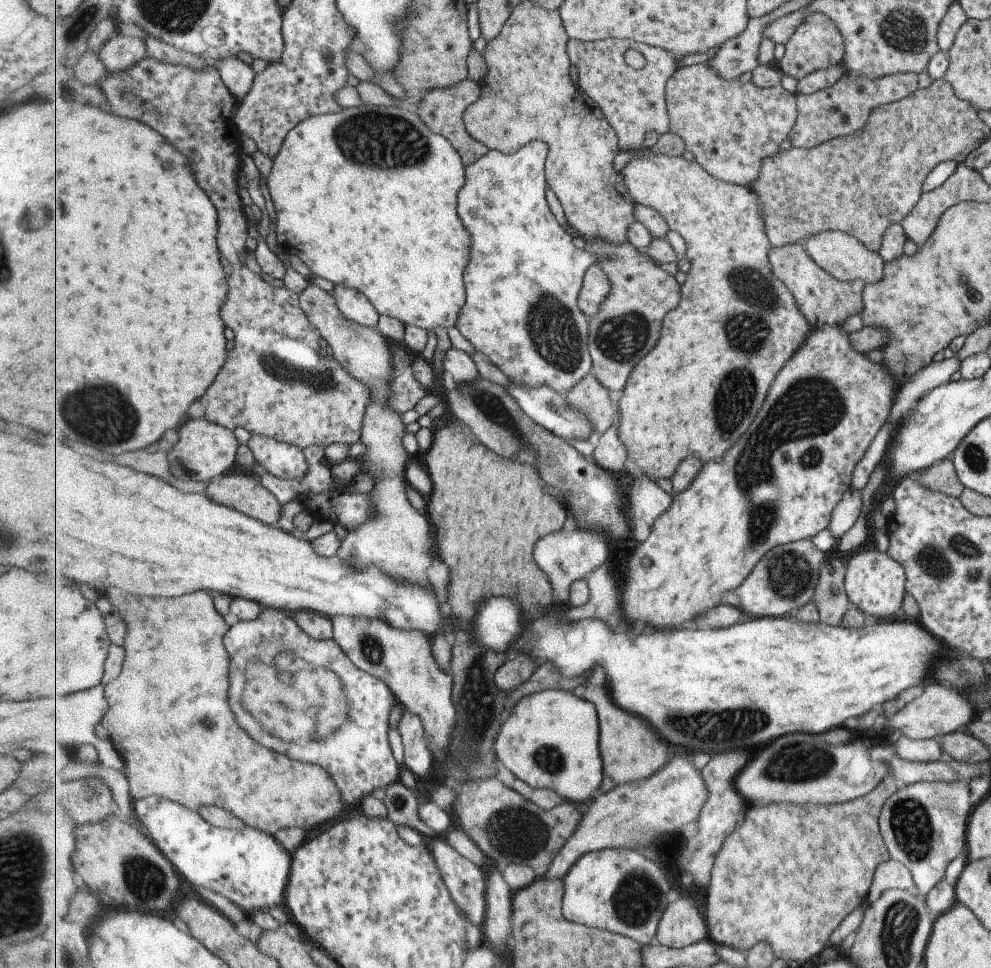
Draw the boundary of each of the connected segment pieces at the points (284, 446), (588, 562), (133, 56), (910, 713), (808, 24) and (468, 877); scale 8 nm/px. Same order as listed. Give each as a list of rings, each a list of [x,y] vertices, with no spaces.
[[[252,435],[247,446],[253,451],[258,464],[280,479],[303,478],[309,470],[307,460],[303,458],[303,449],[291,443],[282,443],[265,435]]]
[[[576,525],[569,532],[563,530],[559,534],[551,534],[551,536],[543,538],[541,542],[537,542],[535,558],[537,558],[537,564],[549,574],[555,606],[563,608],[563,604],[565,604],[567,607],[573,583],[576,580],[587,580],[593,570],[603,566],[603,562],[607,562],[607,558],[609,558],[609,542],[607,540],[611,540],[611,538],[603,535],[600,531],[587,531]]]
[[[119,34],[107,42],[98,53],[101,56],[101,62],[106,64],[109,73],[129,70],[148,58],[145,38],[141,40],[141,38]]]
[[[933,682],[931,686],[925,683],[923,692],[909,704],[905,704],[900,711],[895,712],[890,718],[885,718],[889,730],[901,730],[903,736],[911,740],[928,740],[935,736],[947,735],[953,733],[957,728],[967,725],[974,717],[973,708],[969,704],[969,700],[965,698],[967,694],[959,694],[953,688],[947,688],[937,682]]]
[[[811,12],[805,22],[795,30],[789,42],[783,45],[785,53],[776,64],[782,72],[796,80],[809,76],[813,70],[840,64],[844,58],[844,38],[836,24],[821,12]]]
[[[443,836],[441,838],[427,839],[426,841],[429,848],[431,848],[431,852],[433,852],[433,856],[436,858],[437,866],[440,868],[440,873],[448,886],[449,892],[455,899],[456,905],[472,925],[481,928],[485,922],[487,910],[486,890],[488,876],[486,870],[477,866],[471,859],[461,856]]]

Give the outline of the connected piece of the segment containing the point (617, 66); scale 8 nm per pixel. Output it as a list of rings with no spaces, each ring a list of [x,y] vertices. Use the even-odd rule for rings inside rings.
[[[617,38],[597,41],[571,40],[569,54],[573,58],[573,64],[581,66],[581,72],[585,72],[583,78],[589,78],[579,81],[583,94],[587,94],[601,106],[601,110],[620,135],[620,150],[628,153],[631,150],[639,150],[645,142],[647,132],[651,130],[659,130],[661,134],[670,132],[666,85],[676,70],[682,67],[681,60],[676,58],[675,54],[632,39]],[[629,50],[641,53],[647,64],[641,69],[629,66]]]

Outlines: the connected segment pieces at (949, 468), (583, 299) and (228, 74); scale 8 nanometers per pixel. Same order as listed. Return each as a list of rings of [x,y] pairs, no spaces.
[[[949,458],[929,466],[927,470],[920,472],[916,479],[925,490],[945,494],[955,499],[959,499],[964,490]]]
[[[601,264],[591,266],[585,275],[579,300],[581,310],[588,315],[589,320],[596,315],[598,310],[603,308],[607,298],[613,294],[611,290],[613,290],[613,284],[611,284],[605,268],[601,268]]]
[[[237,56],[225,58],[225,60],[215,64],[220,70],[225,84],[233,91],[233,94],[236,94],[239,103],[243,102],[244,98],[249,94],[257,75],[253,70],[253,66],[243,62]]]

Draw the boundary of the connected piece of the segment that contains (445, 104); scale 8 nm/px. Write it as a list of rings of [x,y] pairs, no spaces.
[[[469,78],[451,88],[437,88],[427,91],[425,92],[425,97],[418,103],[419,118],[433,132],[445,135],[445,138],[448,138],[453,143],[453,146],[460,151],[466,167],[480,161],[491,150],[485,143],[471,136],[464,120],[465,111],[480,99],[481,92],[483,92],[482,83]]]

